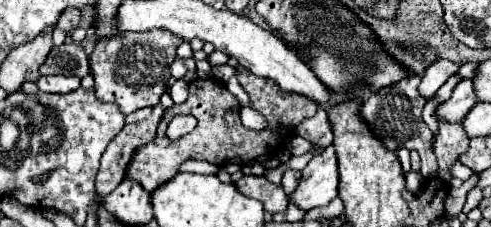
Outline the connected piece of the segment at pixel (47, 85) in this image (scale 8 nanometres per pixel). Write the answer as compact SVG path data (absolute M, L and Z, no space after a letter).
M42 76L36 84L42 92L54 92L54 94L66 94L80 88L80 80L74 76Z

